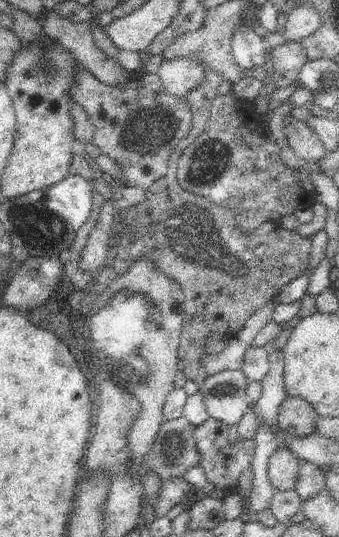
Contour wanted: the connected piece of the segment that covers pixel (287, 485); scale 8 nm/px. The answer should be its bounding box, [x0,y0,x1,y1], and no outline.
[267,448,300,491]

